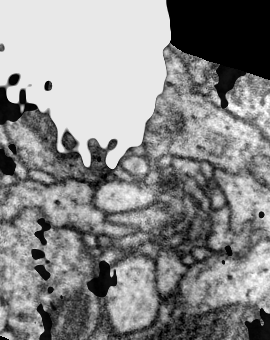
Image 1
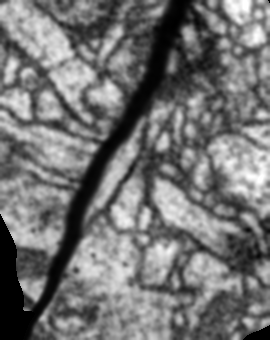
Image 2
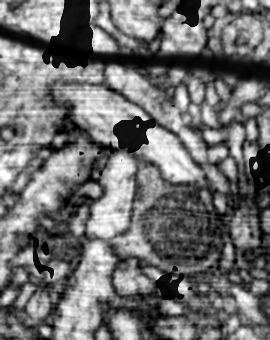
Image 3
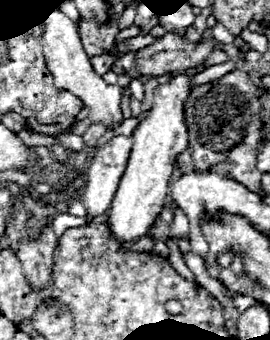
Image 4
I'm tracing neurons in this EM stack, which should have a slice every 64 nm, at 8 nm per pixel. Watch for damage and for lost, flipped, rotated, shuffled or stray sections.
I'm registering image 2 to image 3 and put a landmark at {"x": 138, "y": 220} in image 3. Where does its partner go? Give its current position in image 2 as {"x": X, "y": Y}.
{"x": 125, "y": 86}

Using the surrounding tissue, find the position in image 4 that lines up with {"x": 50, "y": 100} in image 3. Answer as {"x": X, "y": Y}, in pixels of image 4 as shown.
{"x": 132, "y": 270}

